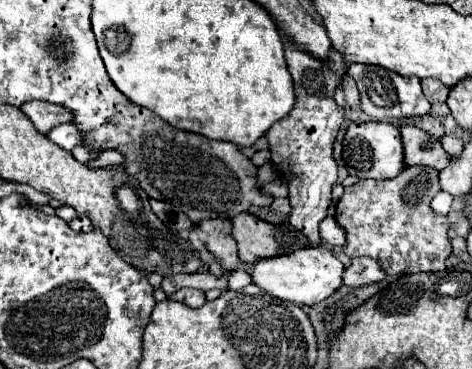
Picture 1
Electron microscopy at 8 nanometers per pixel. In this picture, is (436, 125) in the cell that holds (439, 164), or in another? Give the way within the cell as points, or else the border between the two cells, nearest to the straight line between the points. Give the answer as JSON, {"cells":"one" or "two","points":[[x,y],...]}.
{"cells":"two","points":[[403,125],[415,126],[416,128],[422,129],[424,132],[427,132],[428,134],[430,134],[430,136],[436,138],[436,140],[442,141]]}

